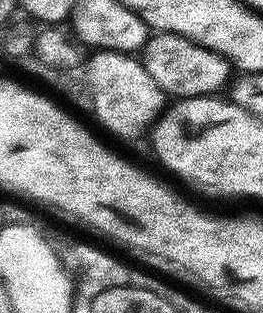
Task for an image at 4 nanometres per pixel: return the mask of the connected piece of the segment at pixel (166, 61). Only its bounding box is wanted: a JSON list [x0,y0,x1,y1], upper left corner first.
[143,31,230,99]

